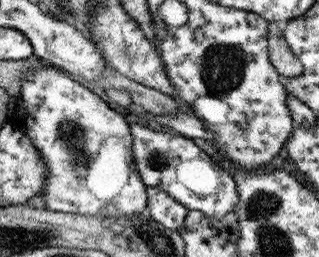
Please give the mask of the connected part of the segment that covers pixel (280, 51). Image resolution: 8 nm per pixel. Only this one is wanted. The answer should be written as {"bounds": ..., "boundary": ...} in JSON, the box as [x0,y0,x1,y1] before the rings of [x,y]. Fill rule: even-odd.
{"bounds":[270,21,303,80],"boundary":[[[285,21],[270,23],[271,64],[275,66],[283,80],[295,79],[303,72],[302,62],[284,39],[283,31],[286,24]]]}

